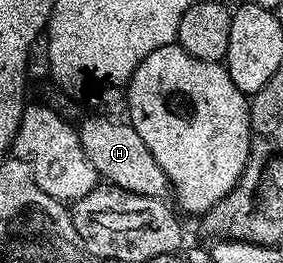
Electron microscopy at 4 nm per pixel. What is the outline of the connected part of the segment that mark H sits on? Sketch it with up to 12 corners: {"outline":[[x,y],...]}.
{"outline":[[86,117],[81,147],[104,182],[163,199],[171,180],[126,120]]}

